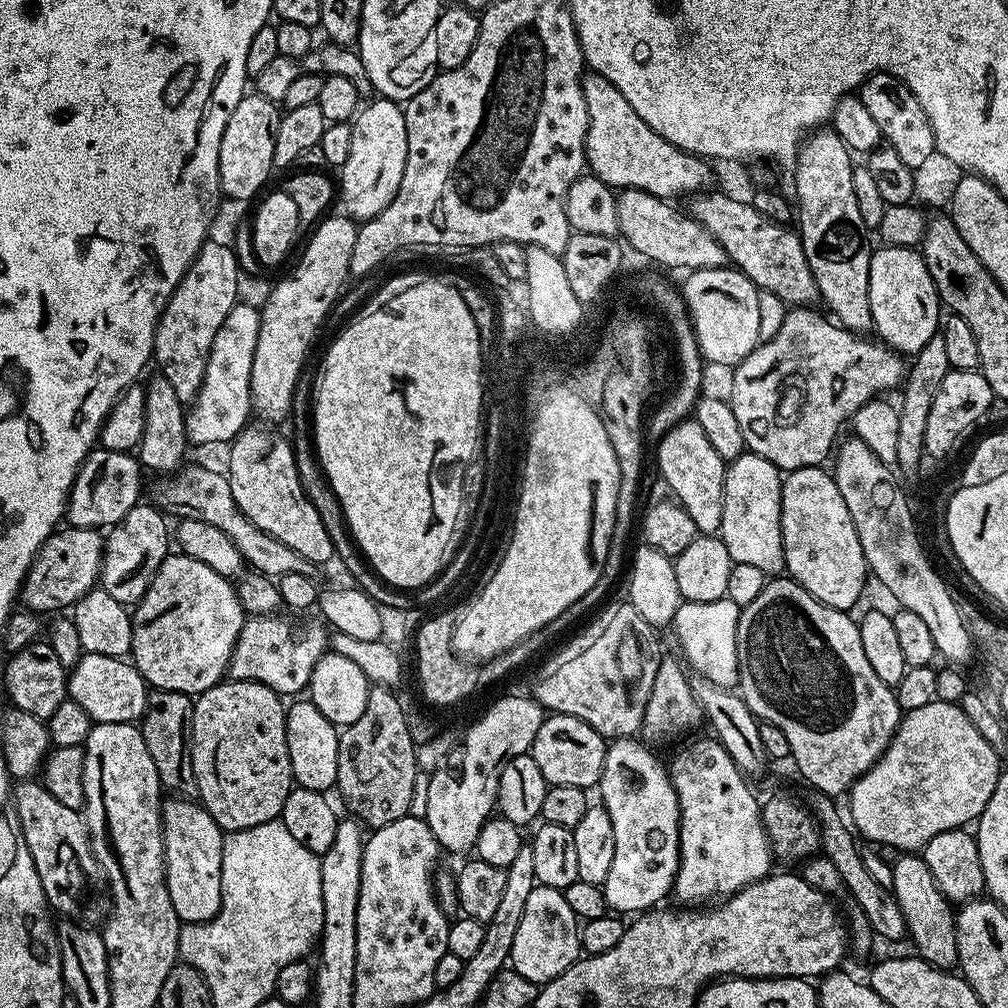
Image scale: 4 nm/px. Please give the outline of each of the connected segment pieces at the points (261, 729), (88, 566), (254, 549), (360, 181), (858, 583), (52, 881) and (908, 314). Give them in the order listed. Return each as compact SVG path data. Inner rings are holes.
M225 679L195 697L192 705L192 769L199 803L225 833L277 819L294 781L286 746L282 696L258 681Z
M64 526L51 532L28 568L28 575L20 586L19 603L27 611L37 614L56 614L61 611L59 608L71 609L86 593L97 587L104 542L105 537L94 528Z
M188 462L161 480L164 481L156 488L155 503L169 517L198 518L198 522L210 522L210 526L218 526L218 530L222 530L222 534L226 534L230 542L234 542L249 569L269 578L279 578L286 574L313 575L314 565L309 560L290 550L290 546L278 542L278 538L258 530L258 526L254 526L254 522L250 522L250 518L246 518L246 514L238 510L238 502L234 502L234 494L230 494L230 482L223 471L215 472L212 468Z
M373 99L357 111L352 124L350 158L338 170L338 200L344 203L343 211L357 222L382 214L398 186L402 186L402 170L406 170L406 118L397 101Z
M823 467L799 468L787 473L780 486L780 525L784 543L784 566L787 575L797 580L818 602L831 608L852 610L864 592L864 583L870 580L868 563L858 542L858 530L854 530L854 518L846 510L842 490L838 490L835 475L823 472Z
M29 778L15 785L14 820L18 825L20 839L30 850L30 858L38 870L38 878L42 878L42 890L46 894L51 911L56 914L61 912L64 918L81 926L99 925L106 916L108 881L104 879L104 871L100 869L100 864L92 853L83 815L77 809L62 806L62 802L58 802L58 798L54 798L54 794L50 794L50 790L46 790L43 783Z
M880 246L870 258L870 314L875 335L897 354L915 354L938 334L942 324L940 295L916 248Z

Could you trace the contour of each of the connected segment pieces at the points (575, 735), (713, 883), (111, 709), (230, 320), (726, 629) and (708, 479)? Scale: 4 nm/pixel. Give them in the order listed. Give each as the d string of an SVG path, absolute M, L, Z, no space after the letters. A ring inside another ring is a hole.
M559 714L544 719L530 749L534 762L538 762L538 770L542 770L542 778L549 785L565 784L585 790L595 789L599 785L607 753L605 737L599 736L590 725L578 718Z
M715 738L709 740L696 740L693 744L688 744L676 757L670 760L670 775L672 785L676 791L676 797L680 803L680 865L676 871L676 882L674 885L674 896L681 900L684 906L704 906L709 902L719 901L721 898L733 896L740 888L745 888L748 884L753 884L756 880L761 880L764 876L769 875L770 869L774 864L772 849L768 847L768 836L764 832L764 823L760 817L762 807L761 801L756 801L756 796L752 793L749 781L746 779L740 767L730 758L727 750L720 745L720 741Z
M84 652L68 674L68 699L78 702L97 724L130 724L143 717L150 685L127 659Z
M237 302L230 310L230 314L226 314L226 322L218 326L218 334L214 334L214 342L206 362L202 386L184 417L184 434L188 437L189 445L227 445L235 440L237 434L249 423L248 416L251 417L254 410L250 371L253 370L259 329L259 309L244 302Z
M727 598L714 602L684 600L677 607L676 616L671 623L671 627L676 628L676 640L684 651L683 659L687 667L695 675L705 676L707 680L714 682L720 688L729 690L735 689L740 682L738 650L736 649L736 627L740 610L734 601Z
M687 418L663 437L655 445L656 464L660 467L660 476L668 483L681 508L694 518L697 533L716 534L722 522L722 494L724 493L724 469L726 461L718 458L714 446L710 446L702 426L695 418Z

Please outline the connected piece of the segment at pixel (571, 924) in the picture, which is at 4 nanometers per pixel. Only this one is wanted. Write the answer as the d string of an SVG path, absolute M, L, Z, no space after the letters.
M543 886L530 890L530 898L526 898L526 910L522 910L522 918L518 922L518 934L514 934L511 971L522 974L522 978L537 986L549 984L581 959L580 930L581 925L574 910L570 910L570 905L566 903L563 891Z

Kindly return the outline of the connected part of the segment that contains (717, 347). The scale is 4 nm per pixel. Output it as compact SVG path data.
M735 266L697 268L685 276L688 277L682 283L683 296L703 359L709 365L742 363L761 343L758 330L760 289Z

